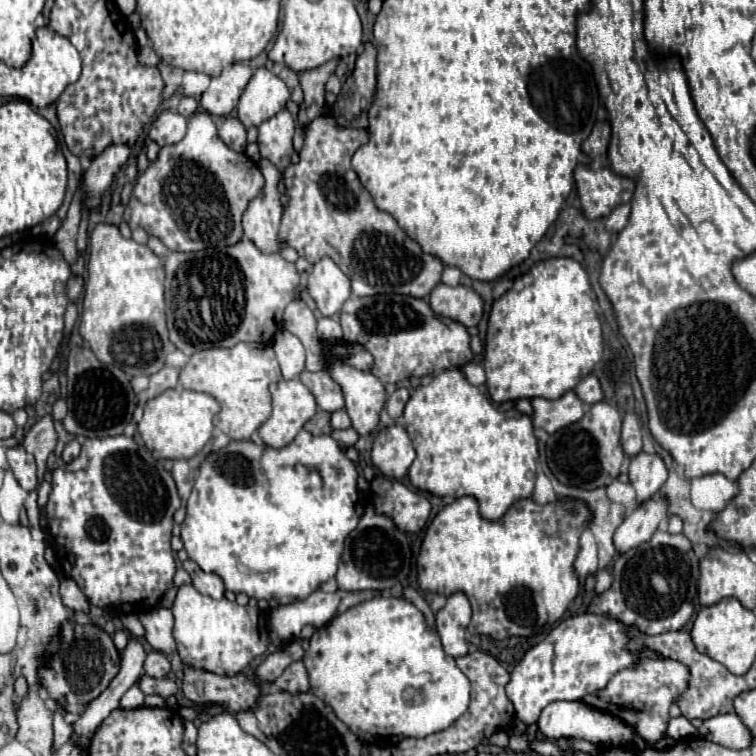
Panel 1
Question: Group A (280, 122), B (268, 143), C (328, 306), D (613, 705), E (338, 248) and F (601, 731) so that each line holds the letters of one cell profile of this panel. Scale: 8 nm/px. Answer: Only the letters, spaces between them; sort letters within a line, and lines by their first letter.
A B
C
D
E
F

